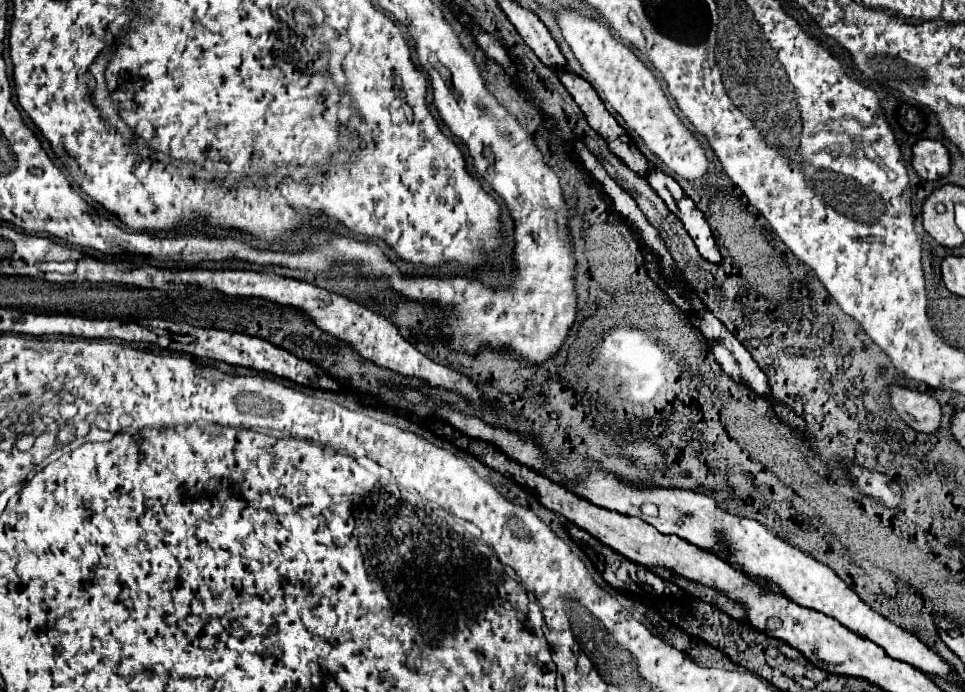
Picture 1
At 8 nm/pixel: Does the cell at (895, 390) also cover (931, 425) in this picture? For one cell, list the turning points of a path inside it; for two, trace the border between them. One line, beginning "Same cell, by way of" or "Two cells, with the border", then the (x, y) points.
Same cell, by way of (931, 418)

